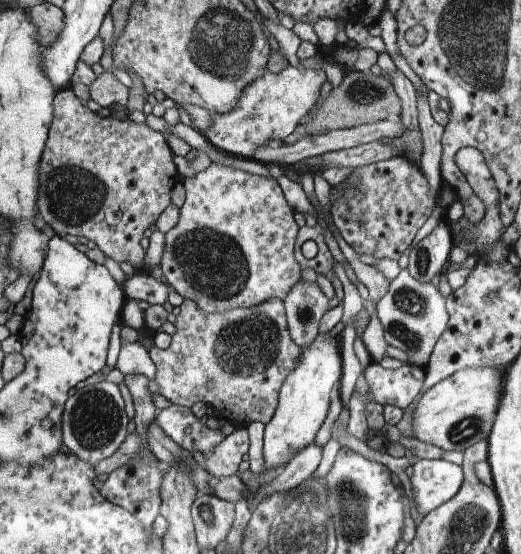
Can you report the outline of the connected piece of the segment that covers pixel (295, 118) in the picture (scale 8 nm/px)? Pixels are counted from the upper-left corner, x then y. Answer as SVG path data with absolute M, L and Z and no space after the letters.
M291 65L278 73L266 70L263 77L244 89L244 95L236 109L231 113L213 113L211 130L203 135L223 153L254 158L257 147L272 144L273 141L283 141L297 129L299 123L303 123L307 113L321 99L321 87L327 81L327 73L319 69L298 71L297 67Z

